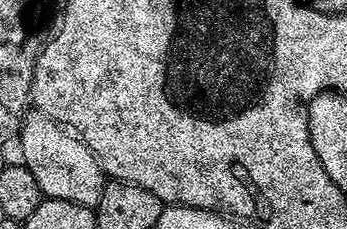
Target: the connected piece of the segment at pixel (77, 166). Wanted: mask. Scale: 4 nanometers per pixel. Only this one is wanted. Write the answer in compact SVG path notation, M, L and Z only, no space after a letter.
M40 113L26 114L19 132L20 139L20 162L31 173L35 173L35 181L39 181L39 189L44 198L62 199L84 207L96 208L105 192L107 176L84 141Z

